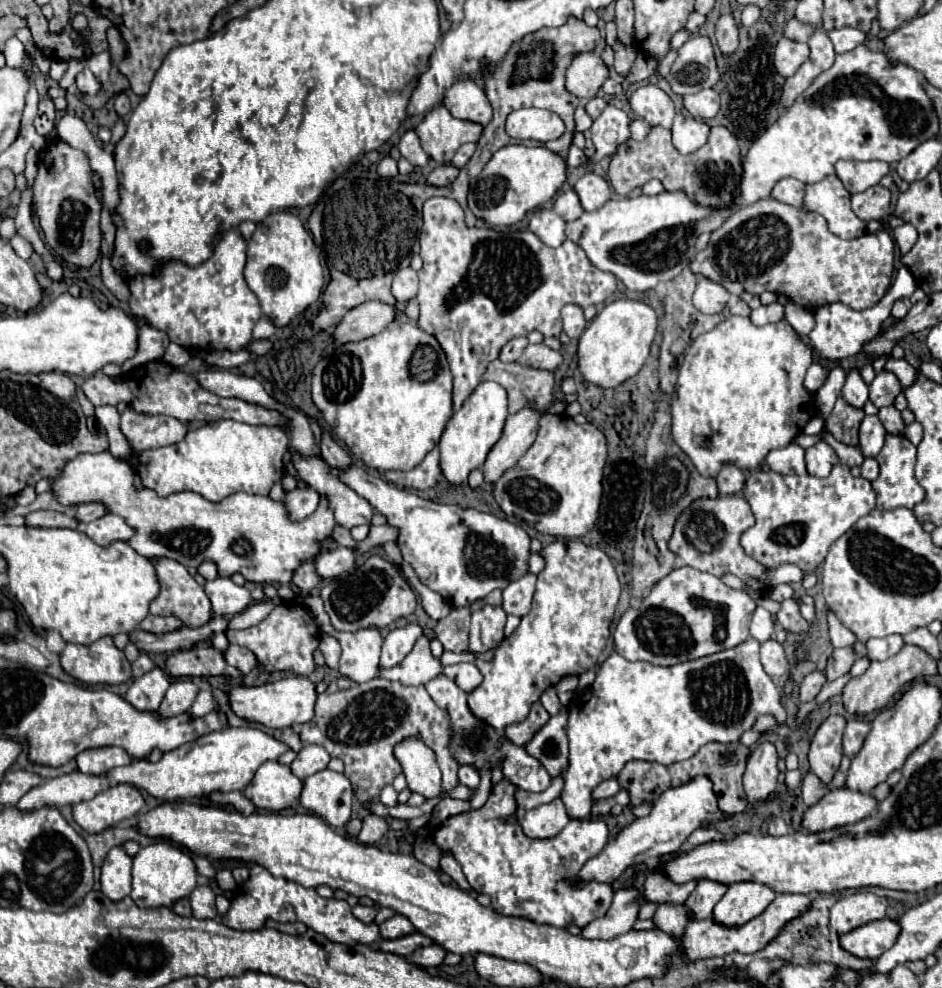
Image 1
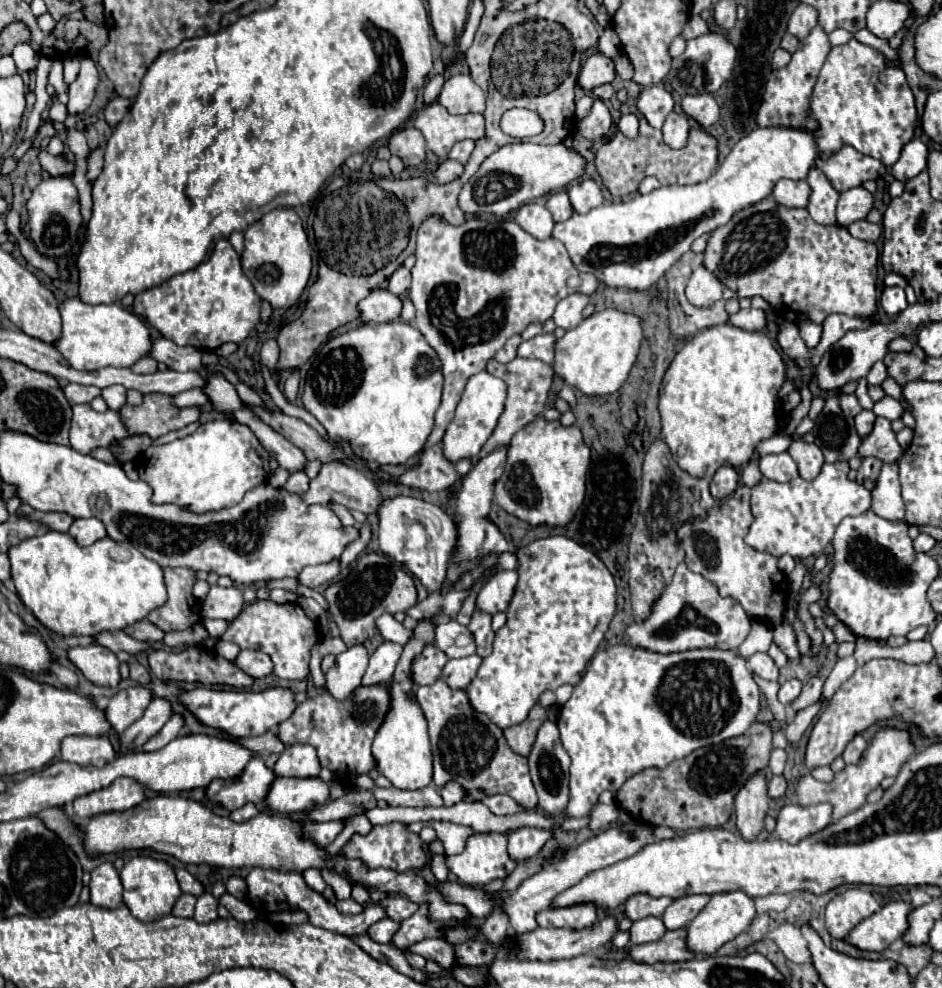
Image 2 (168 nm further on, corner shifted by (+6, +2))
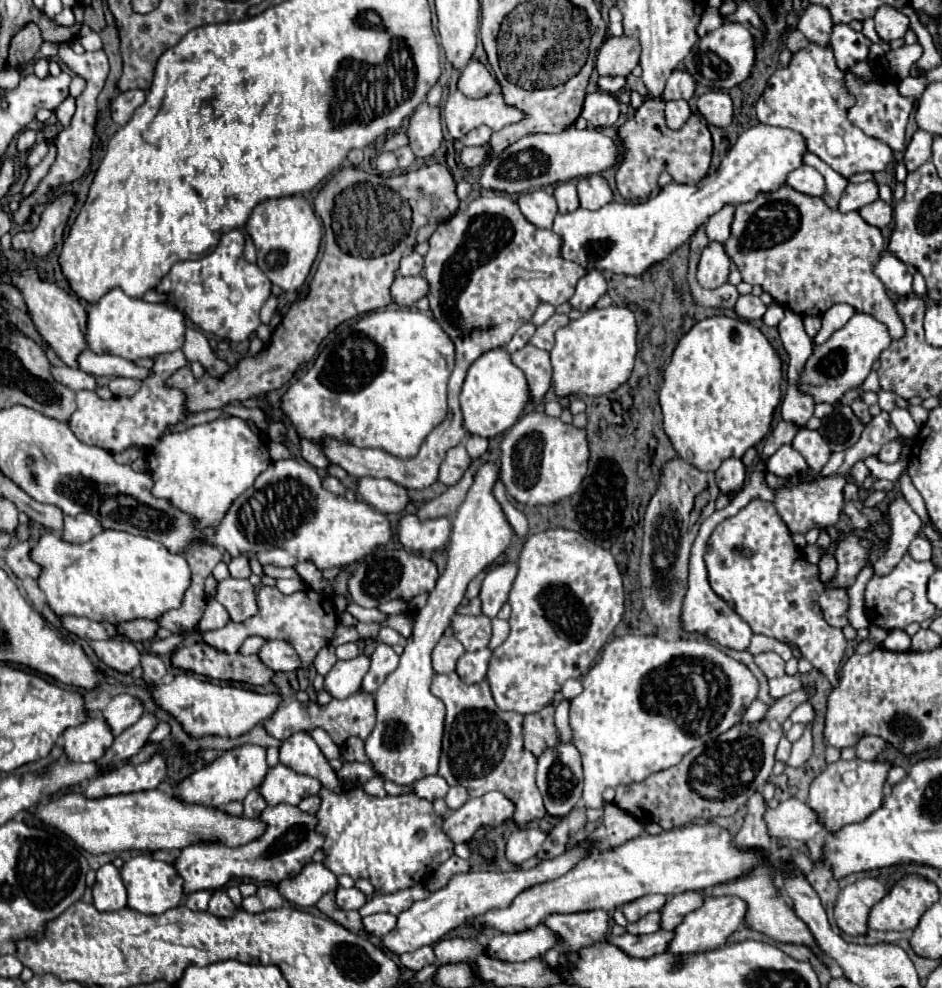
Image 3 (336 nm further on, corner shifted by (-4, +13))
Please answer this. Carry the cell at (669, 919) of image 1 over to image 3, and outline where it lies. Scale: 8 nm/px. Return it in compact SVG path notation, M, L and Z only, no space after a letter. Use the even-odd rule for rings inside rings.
M656 911L656 913L648 913L646 917L642 917L642 919L638 919L638 921L634 921L634 923L630 923L628 927L626 927L626 931L628 933L632 933L632 935L642 935L642 933L656 933L658 929L660 929L660 913Z

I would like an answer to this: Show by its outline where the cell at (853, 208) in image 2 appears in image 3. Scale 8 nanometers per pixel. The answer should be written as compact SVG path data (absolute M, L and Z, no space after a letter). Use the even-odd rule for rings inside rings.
M866 181L866 183L848 183L838 209L842 213L850 211L860 211L864 205L870 205L878 199L878 185L876 181Z

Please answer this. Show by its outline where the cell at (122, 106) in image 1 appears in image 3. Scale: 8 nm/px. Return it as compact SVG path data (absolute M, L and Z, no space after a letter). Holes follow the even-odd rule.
M142 89L120 93L112 101L112 107L110 107L112 109L112 119L118 125L126 125L126 121L130 121L134 109L138 109L138 105L142 105L142 101L146 101L146 93Z

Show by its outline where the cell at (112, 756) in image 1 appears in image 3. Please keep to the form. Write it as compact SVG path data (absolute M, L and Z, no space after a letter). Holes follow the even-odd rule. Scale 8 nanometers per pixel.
M88 719L64 731L64 753L72 761L98 761L114 743L114 735L104 719Z

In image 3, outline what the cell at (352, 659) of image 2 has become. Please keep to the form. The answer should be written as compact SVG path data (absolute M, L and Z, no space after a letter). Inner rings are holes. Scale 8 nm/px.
M360 653L358 657L348 661L336 661L336 665L324 677L324 687L332 697L346 699L360 691L362 677L368 673L368 669L370 657L366 653Z

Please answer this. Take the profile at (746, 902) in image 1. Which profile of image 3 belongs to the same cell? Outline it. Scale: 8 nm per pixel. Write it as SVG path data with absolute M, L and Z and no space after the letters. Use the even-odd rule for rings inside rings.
M724 895L724 897L706 897L704 905L684 917L684 921L676 927L676 937L672 939L668 951L672 953L698 953L698 951L710 951L716 947L722 947L726 939L738 929L740 923L744 923L746 917L746 901L740 897Z

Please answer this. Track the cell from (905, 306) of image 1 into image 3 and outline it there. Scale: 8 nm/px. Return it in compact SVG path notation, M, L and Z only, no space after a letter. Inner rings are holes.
M884 251L880 255L880 261L876 263L874 273L884 283L888 293L892 293L896 297L912 295L912 275L908 273L906 265L900 259L896 259L894 255L890 255L888 251Z

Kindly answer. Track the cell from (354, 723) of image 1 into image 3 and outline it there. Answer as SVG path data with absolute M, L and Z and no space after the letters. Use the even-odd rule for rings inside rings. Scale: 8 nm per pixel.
M362 689L354 695L350 695L348 699L332 699L328 705L320 705L318 701L312 703L300 703L300 701L290 701L286 705L280 705L278 711L264 723L264 729L284 741L286 737L298 733L298 731L312 731L316 727L322 727L336 745L344 745L346 739L350 737L360 737L362 741L366 741L366 737L370 735L370 729L374 729L374 721L376 721L376 713L374 713L374 695L372 693L362 693Z

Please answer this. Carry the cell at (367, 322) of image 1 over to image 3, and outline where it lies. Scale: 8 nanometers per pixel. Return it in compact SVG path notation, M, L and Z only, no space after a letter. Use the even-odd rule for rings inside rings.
M396 275L394 283L390 287L392 301L400 307L412 307L426 293L428 293L428 281L420 275L416 275L416 277Z

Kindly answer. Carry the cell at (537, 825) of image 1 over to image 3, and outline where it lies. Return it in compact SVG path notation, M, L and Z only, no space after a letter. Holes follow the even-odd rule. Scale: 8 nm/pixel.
M538 827L516 829L506 841L506 857L510 859L510 863L520 865L522 861L526 861L538 853L544 839L546 839L546 833Z

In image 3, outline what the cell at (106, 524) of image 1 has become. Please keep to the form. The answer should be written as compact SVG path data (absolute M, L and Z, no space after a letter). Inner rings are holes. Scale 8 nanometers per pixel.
M80 513L74 517L64 517L64 541L68 543L86 543L102 531L100 521L90 513Z

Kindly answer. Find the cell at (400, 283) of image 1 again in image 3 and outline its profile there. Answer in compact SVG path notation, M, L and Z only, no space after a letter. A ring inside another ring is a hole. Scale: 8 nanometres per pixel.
M414 251L414 253L406 255L406 257L402 257L398 271L400 271L400 275L408 277L408 275L420 275L422 267L424 267L424 257Z

